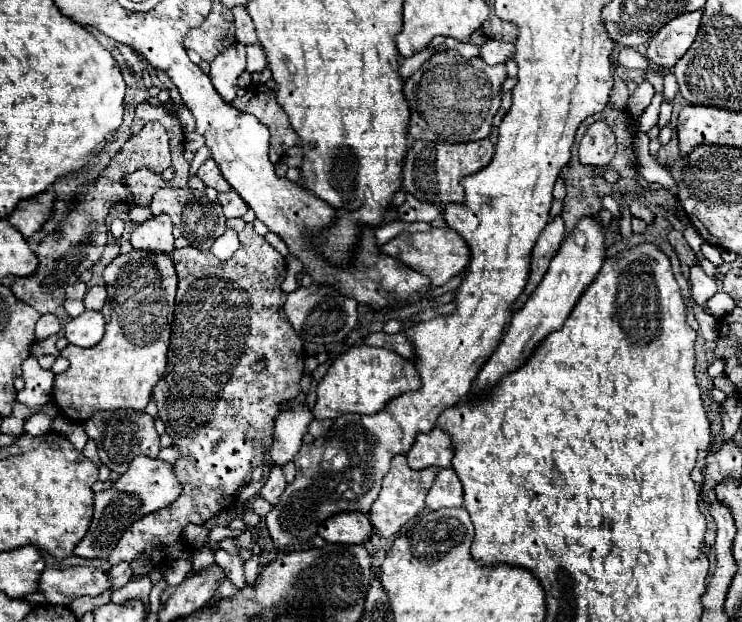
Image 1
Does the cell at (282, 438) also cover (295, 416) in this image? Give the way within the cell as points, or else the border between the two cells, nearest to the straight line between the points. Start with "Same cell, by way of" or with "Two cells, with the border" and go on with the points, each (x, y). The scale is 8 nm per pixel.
Same cell, by way of (293, 429)

